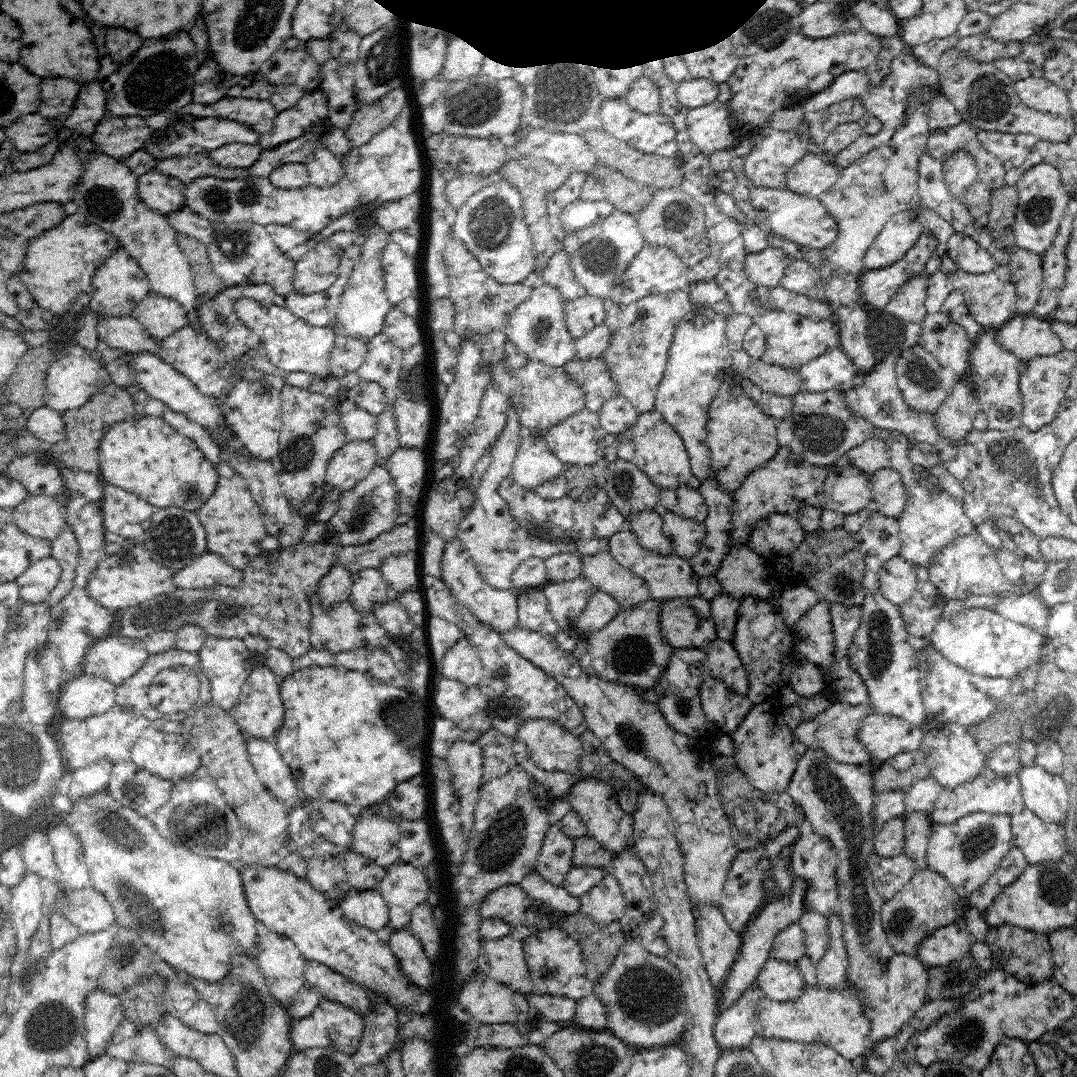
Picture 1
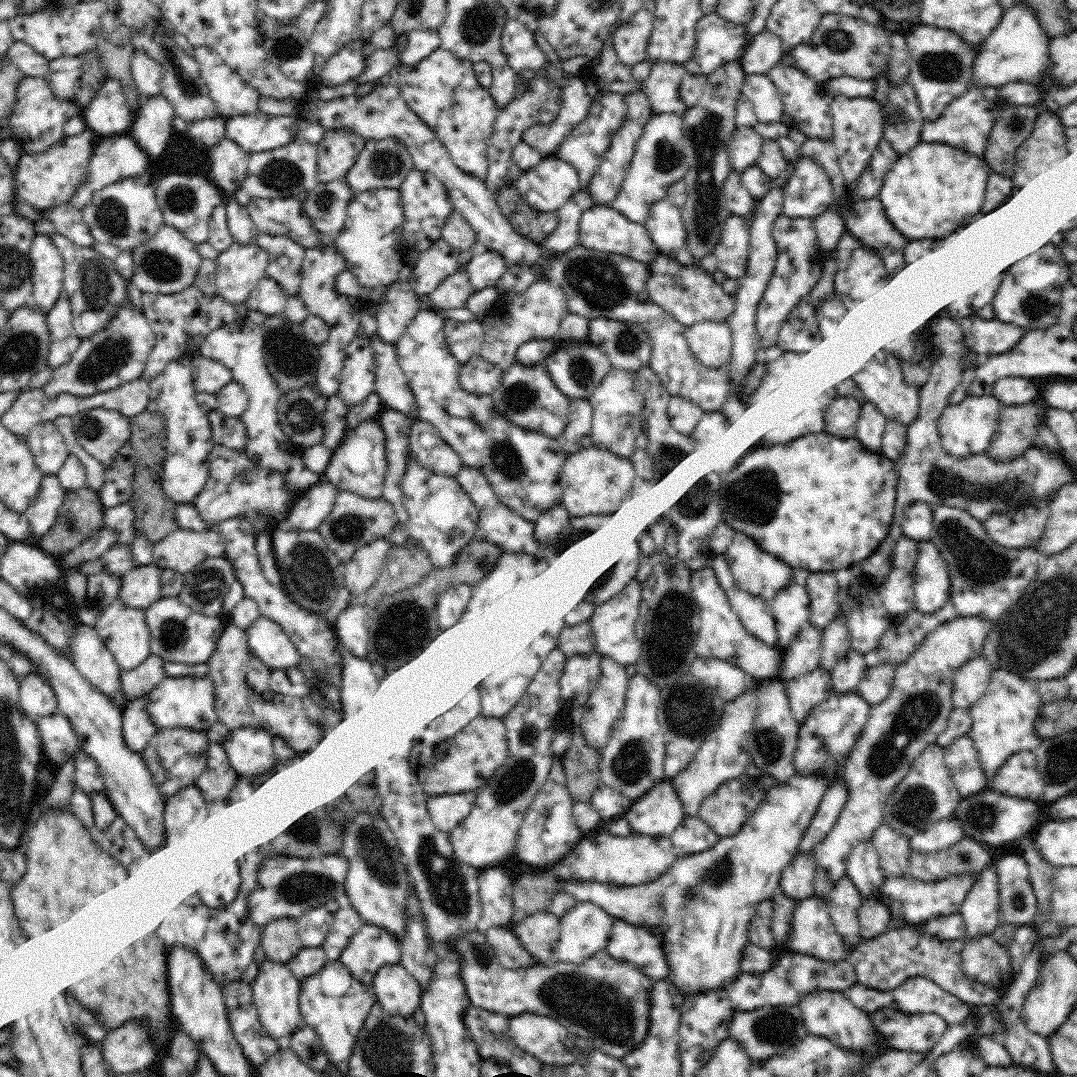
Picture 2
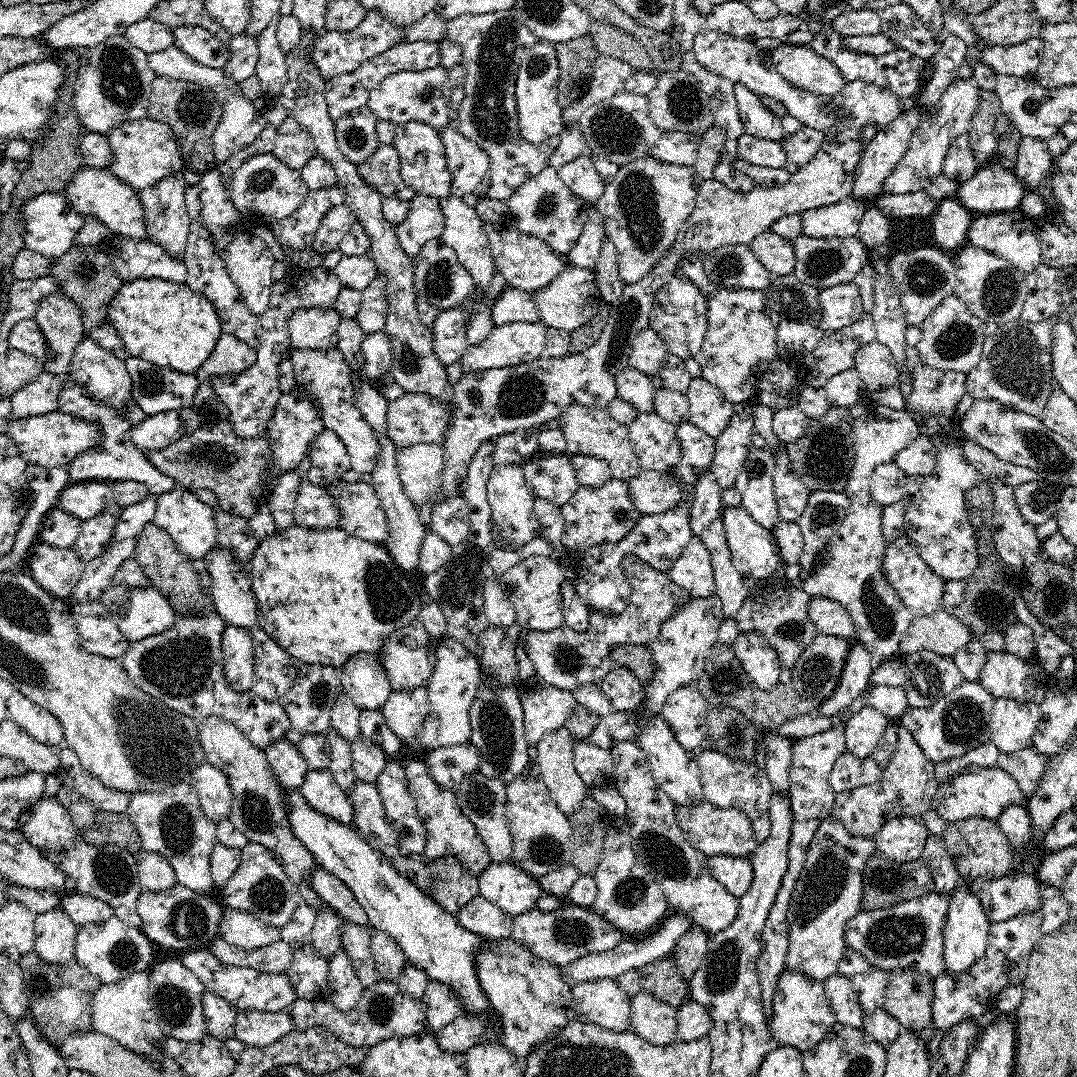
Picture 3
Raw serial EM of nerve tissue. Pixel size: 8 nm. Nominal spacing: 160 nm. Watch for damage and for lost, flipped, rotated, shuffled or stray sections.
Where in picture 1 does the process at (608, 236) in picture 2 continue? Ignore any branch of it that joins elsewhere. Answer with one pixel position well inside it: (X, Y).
(535, 464)

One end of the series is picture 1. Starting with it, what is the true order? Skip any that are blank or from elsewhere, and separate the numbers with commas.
1, 3, 2

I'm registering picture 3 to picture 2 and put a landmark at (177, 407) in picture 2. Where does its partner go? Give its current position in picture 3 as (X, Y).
(951, 486)

